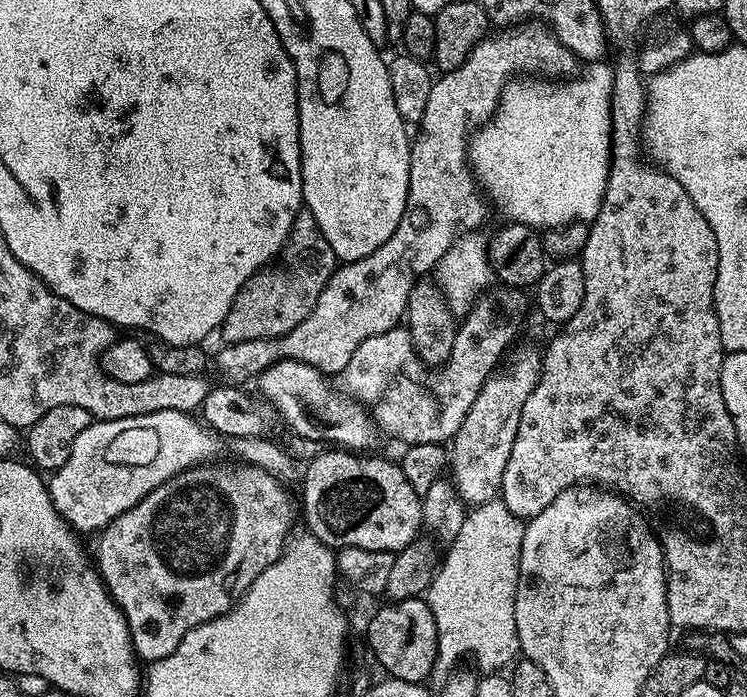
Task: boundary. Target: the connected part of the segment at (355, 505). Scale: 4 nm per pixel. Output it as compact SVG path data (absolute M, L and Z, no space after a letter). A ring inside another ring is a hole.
M321 450L303 469L302 520L308 523L307 531L328 548L361 548L395 554L421 535L422 497L406 482L406 474L395 459L383 460L372 455L376 454Z

